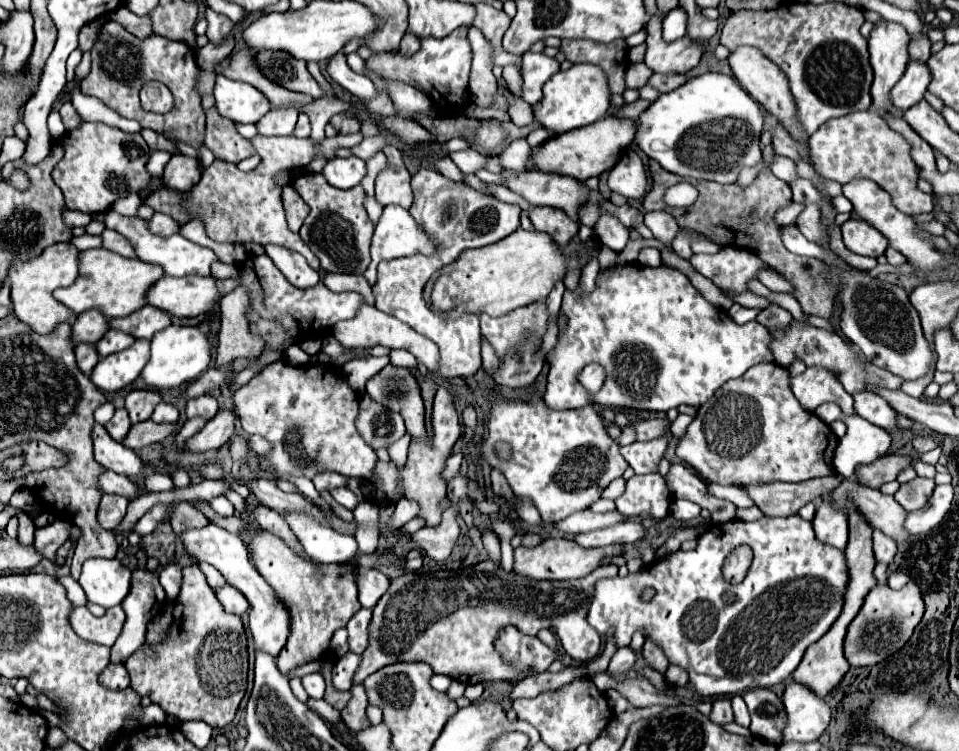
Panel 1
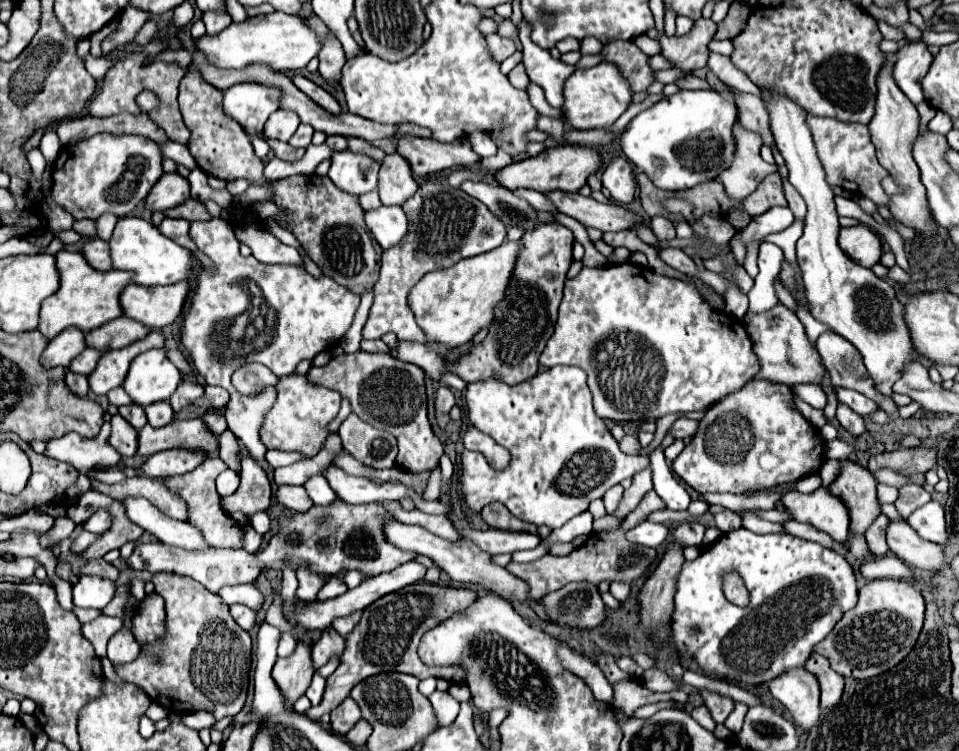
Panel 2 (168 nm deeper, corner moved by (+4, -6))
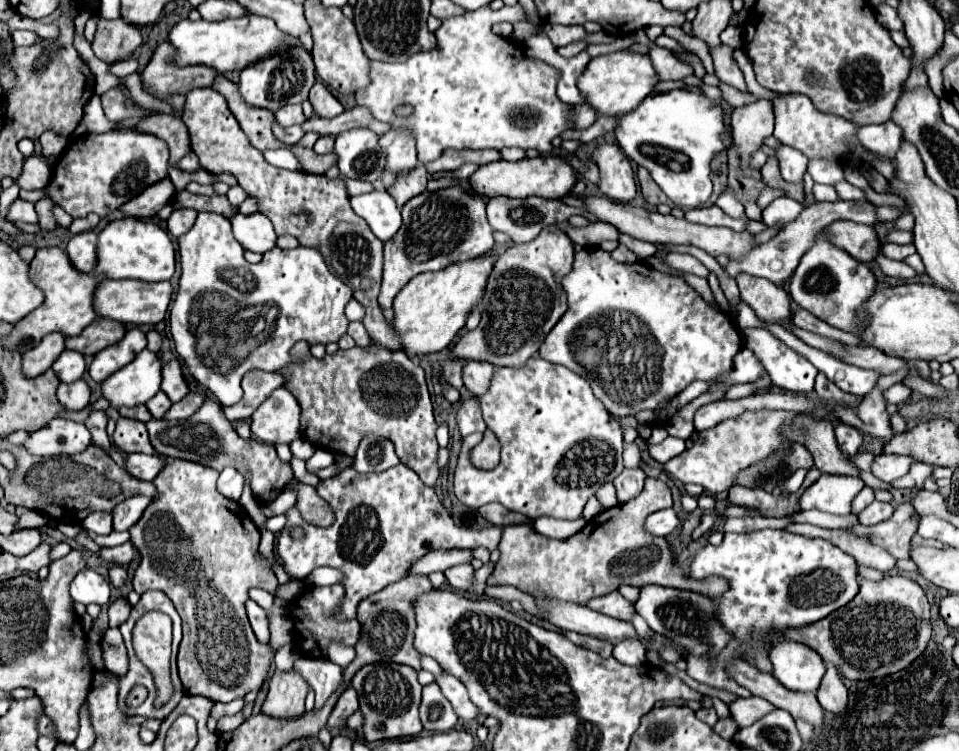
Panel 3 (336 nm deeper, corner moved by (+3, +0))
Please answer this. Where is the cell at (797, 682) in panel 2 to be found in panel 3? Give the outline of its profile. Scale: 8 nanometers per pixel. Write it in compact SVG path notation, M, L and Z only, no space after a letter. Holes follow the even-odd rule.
M779 640L769 652L773 662L773 676L789 690L817 692L825 674L823 658L805 644Z

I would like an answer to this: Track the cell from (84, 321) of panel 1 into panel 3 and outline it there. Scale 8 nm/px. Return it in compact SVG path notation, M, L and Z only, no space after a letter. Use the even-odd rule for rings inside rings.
M53 332L49 336L45 336L39 342L39 346L35 346L23 354L21 370L25 372L25 376L35 378L35 376L43 374L45 370L49 370L51 364L57 360L57 356L63 350L65 350L65 338L59 332Z

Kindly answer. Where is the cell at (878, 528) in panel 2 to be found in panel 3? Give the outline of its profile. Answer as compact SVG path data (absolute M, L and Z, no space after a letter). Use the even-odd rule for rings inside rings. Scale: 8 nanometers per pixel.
M875 500L875 502L871 502L871 504L859 514L859 522L865 524L865 526L879 524L879 522L891 518L893 510L895 510L895 508L893 508L889 502L877 502L877 500Z

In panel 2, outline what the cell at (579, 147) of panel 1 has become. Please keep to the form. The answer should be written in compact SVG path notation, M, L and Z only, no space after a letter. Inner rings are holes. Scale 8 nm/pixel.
M564 144L564 146L548 148L548 150L540 152L538 156L518 160L518 162L514 162L514 164L498 170L496 180L502 186L506 186L508 190L514 190L514 188L532 188L532 190L538 190L538 192L550 192L550 190L578 192L586 184L586 178L590 174L598 172L600 166L602 166L602 158L600 158L600 152L596 148Z

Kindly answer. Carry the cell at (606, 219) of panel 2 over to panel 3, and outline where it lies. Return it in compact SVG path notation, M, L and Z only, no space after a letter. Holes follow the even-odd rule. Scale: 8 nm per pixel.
M589 196L585 198L585 210L593 212L599 220L613 224L619 232L631 234L639 240L647 240L647 242L661 242L661 244L685 244L685 246L697 246L701 250L705 250L707 254L711 254L713 258L725 254L729 260L733 260L733 256L741 256L741 252L749 252L749 248L757 248L757 242L753 240L751 232L733 232L729 228L711 228L711 226L703 226L703 224L693 224L687 220L677 220L671 214L663 216L659 212L649 212L645 208L637 208L631 204L619 204L613 200L607 200L605 196Z

